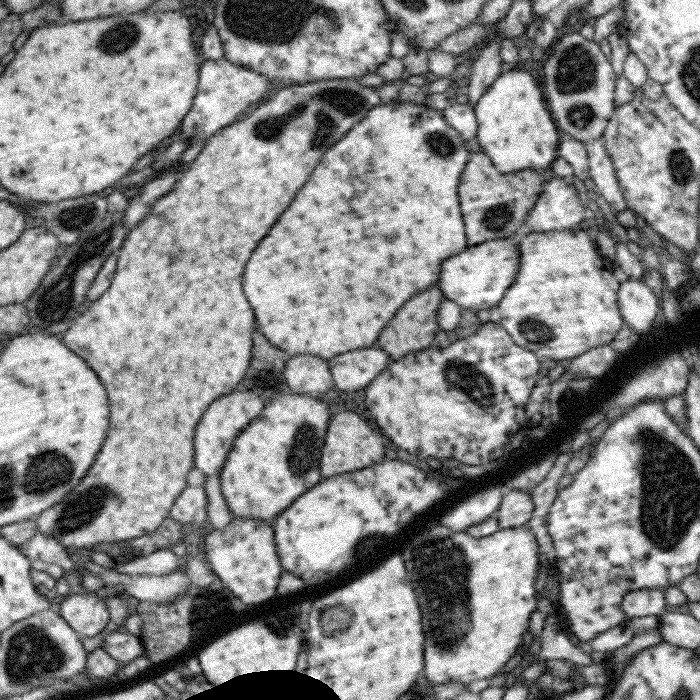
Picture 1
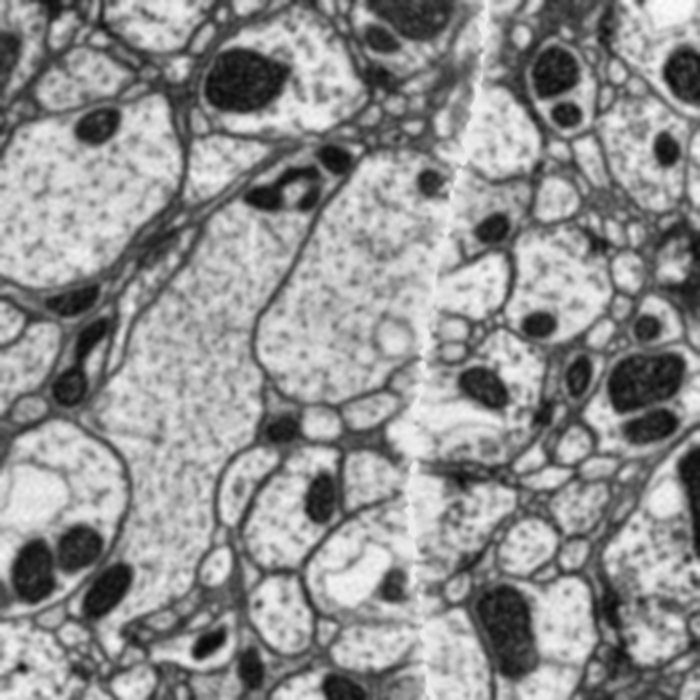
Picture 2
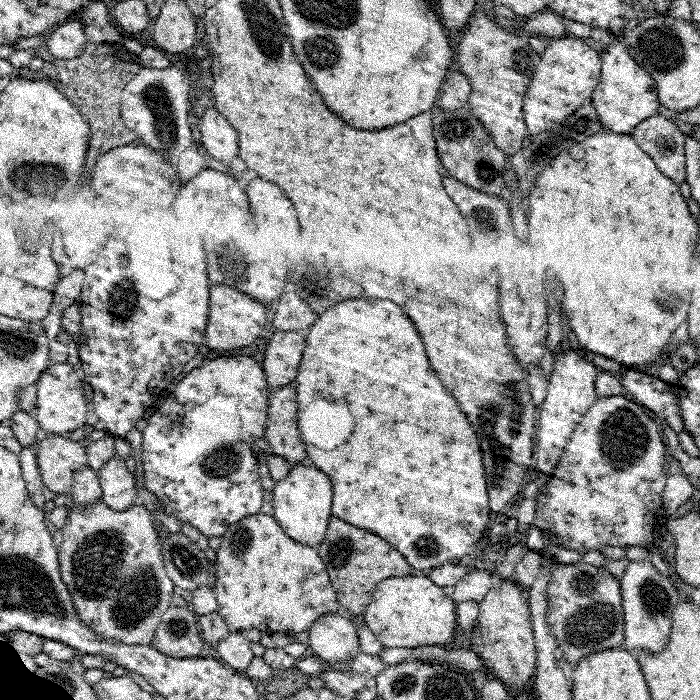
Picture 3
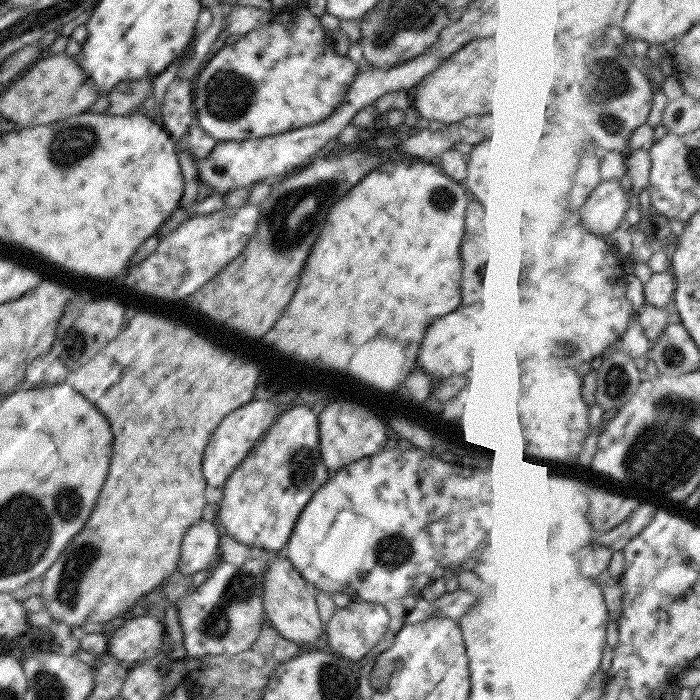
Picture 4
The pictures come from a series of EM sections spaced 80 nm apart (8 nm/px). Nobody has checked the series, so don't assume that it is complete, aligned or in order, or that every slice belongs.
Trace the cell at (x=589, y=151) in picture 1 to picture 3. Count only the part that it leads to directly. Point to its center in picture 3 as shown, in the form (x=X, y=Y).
(x=354, y=685)

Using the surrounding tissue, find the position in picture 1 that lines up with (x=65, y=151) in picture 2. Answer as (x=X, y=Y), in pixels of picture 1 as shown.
(x=78, y=64)

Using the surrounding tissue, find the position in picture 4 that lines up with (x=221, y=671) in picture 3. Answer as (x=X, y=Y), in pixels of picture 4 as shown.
(x=680, y=294)

